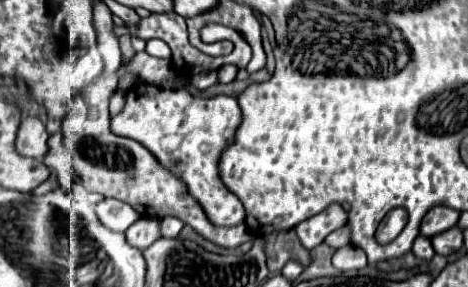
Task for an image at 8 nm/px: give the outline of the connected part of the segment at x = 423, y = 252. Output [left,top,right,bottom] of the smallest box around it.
[412,235,434,259]

